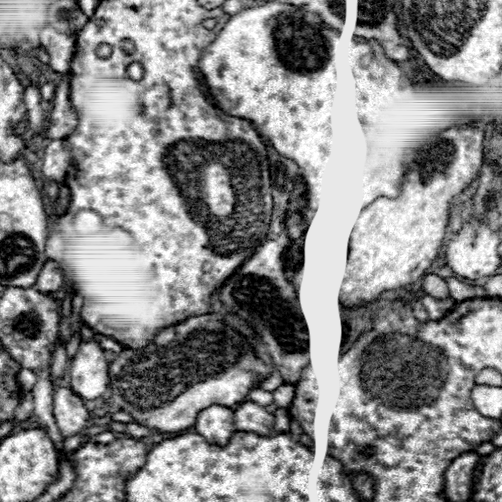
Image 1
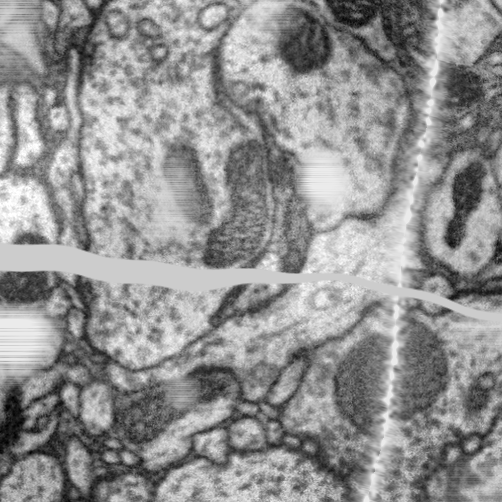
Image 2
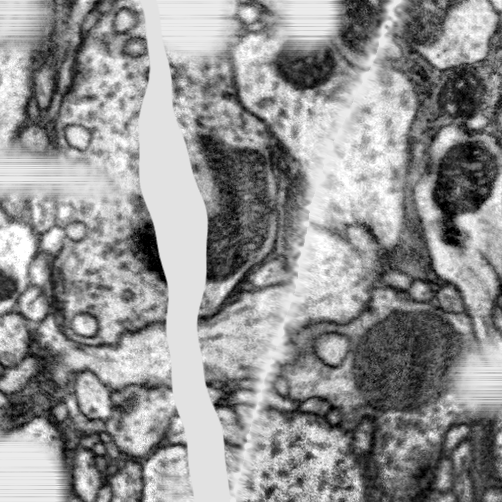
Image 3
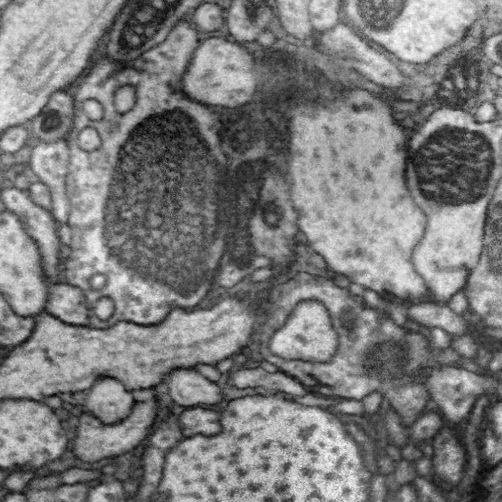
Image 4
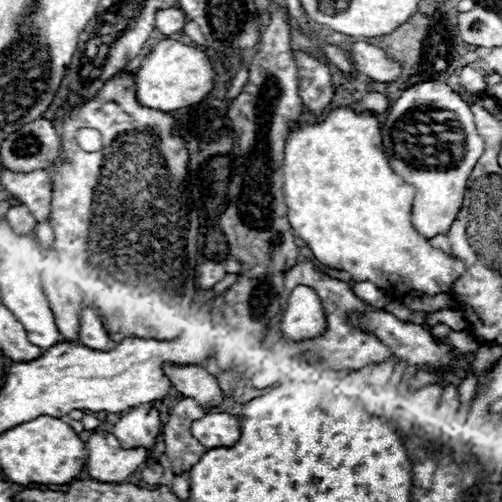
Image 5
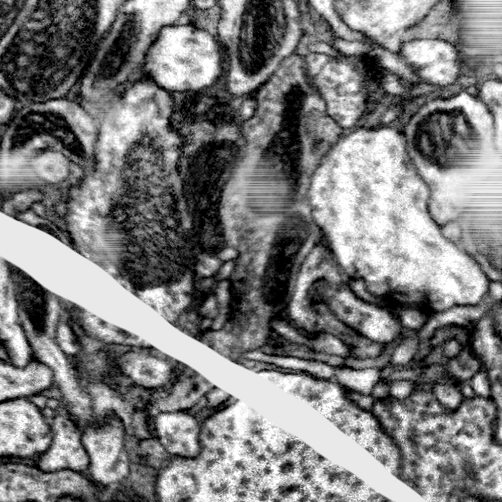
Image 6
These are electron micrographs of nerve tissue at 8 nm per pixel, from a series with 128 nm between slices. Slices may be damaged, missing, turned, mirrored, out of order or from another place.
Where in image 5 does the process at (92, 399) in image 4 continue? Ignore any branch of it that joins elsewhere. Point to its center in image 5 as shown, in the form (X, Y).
(141, 429)

